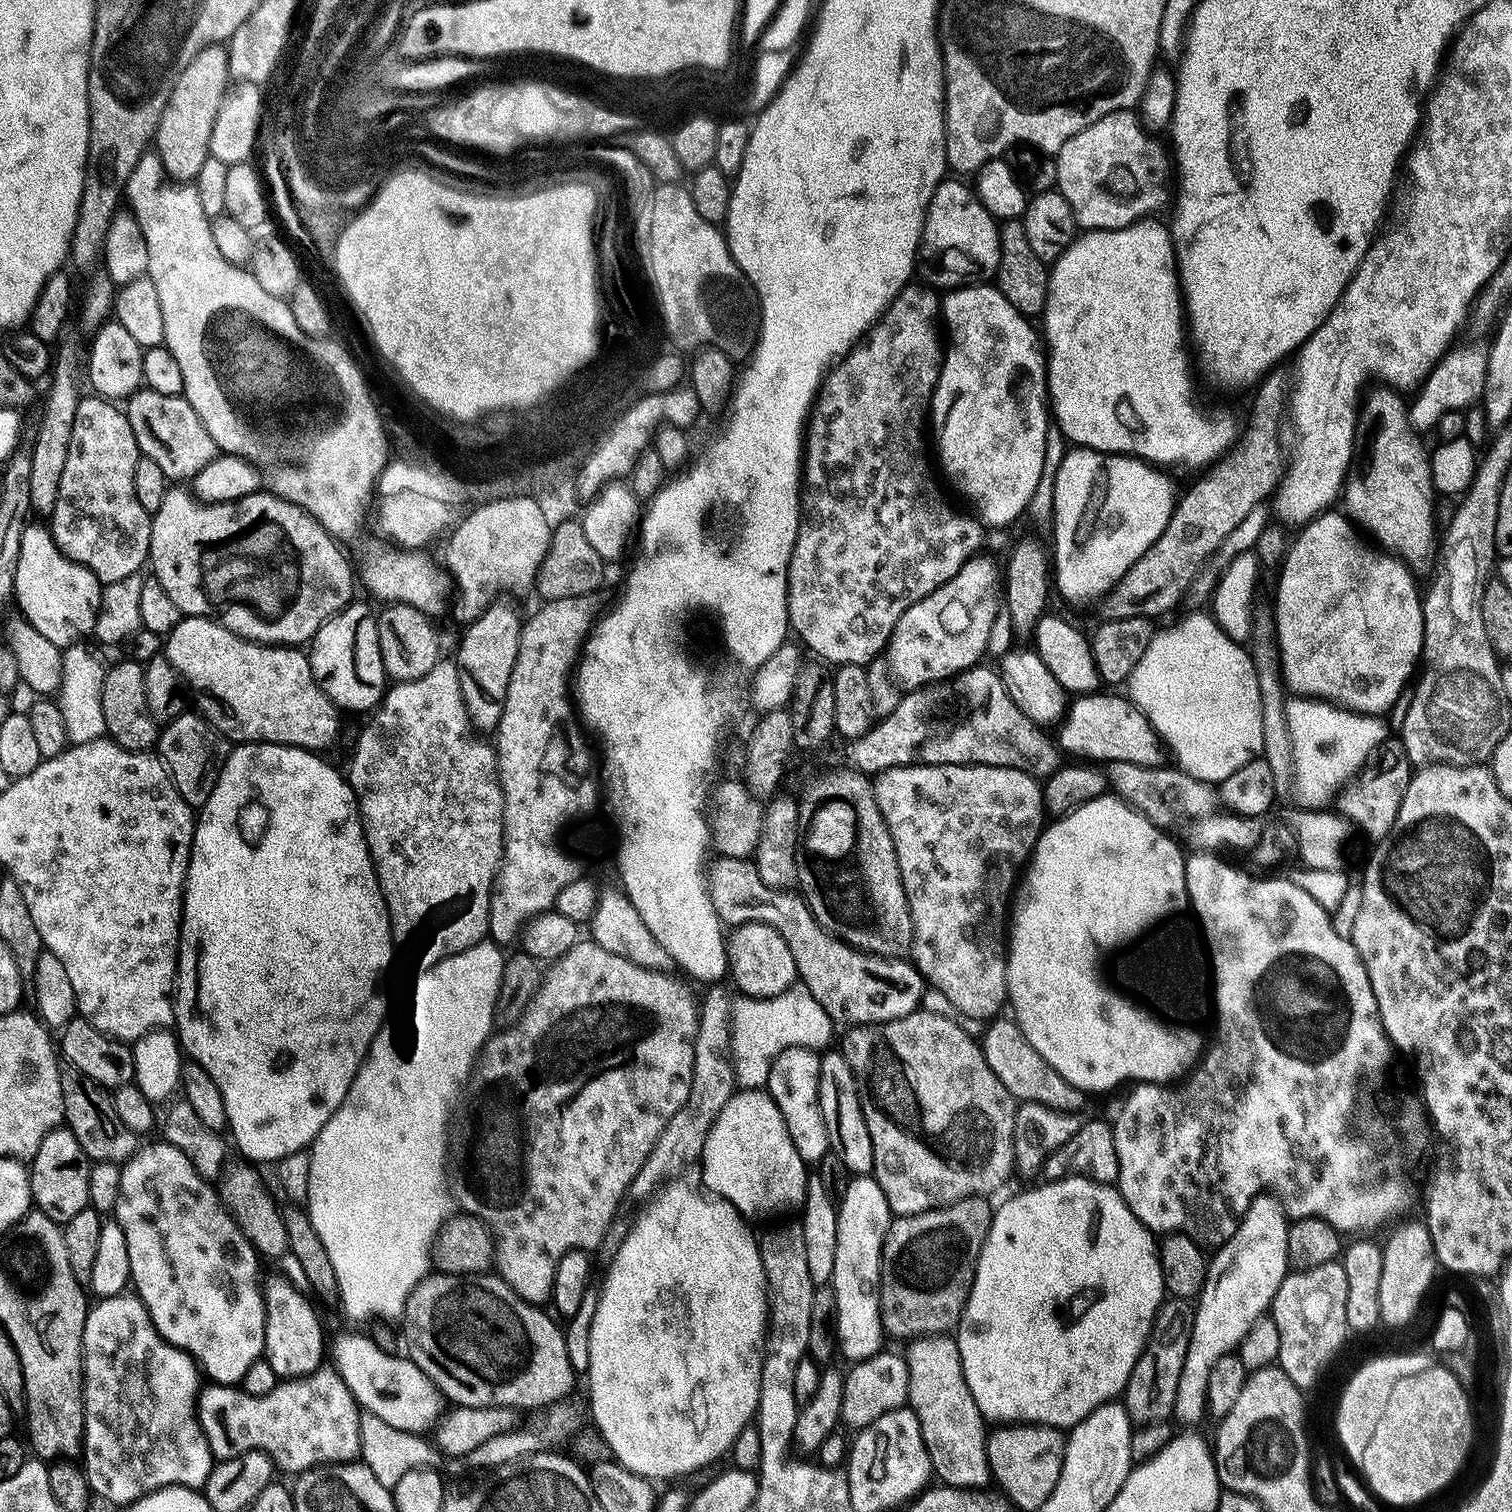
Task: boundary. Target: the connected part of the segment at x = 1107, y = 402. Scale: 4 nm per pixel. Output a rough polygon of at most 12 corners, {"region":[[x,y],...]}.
{"region":[[1172,234],[1051,265],[1046,392],[1073,445],[1207,469]]}

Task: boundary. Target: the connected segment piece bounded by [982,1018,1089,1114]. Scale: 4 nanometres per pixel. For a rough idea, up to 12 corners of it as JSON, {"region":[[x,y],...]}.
{"region":[[993,1019],[984,1057],[1018,1102],[1083,1113],[1062,1078],[1015,1019]]}

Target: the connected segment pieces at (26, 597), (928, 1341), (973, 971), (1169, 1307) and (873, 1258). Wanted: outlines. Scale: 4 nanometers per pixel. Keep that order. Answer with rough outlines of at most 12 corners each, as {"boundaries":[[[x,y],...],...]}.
{"boundaries":[[[25,523],[14,604],[50,642],[96,625],[102,585]],[[955,1339],[907,1348],[935,1479],[987,1489],[986,1421]],[[914,763],[874,787],[916,967],[983,1022],[1046,827],[1023,768]],[[1165,1299],[1122,1393],[1133,1425],[1173,1415],[1194,1320]],[[876,1177],[838,1201],[830,1281],[839,1355],[878,1354],[880,1259],[894,1213]]]}

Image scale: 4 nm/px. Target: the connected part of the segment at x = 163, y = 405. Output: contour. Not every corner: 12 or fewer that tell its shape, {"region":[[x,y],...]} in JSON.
{"region":[[144,386],[126,415],[169,481],[195,478],[218,449],[183,394]]}

